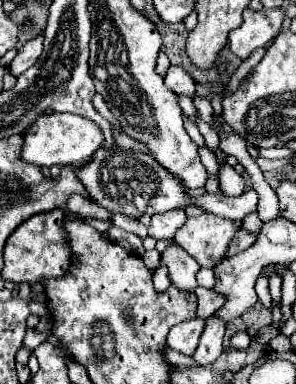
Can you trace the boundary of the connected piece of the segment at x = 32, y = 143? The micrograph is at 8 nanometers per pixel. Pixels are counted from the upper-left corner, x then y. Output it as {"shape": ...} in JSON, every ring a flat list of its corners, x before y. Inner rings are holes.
{"shape":[[44,114,40,116,24,134,24,146,22,146,22,160,36,164,40,168,50,166,68,166,78,164,84,160,90,160,92,154,104,146,104,134,98,124,84,116,76,114]]}

